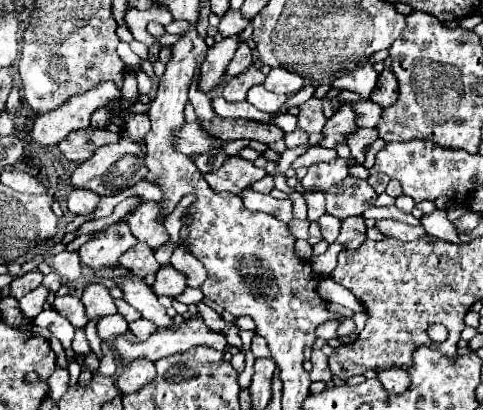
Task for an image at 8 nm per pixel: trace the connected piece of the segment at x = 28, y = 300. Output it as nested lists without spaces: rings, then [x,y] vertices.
[[[38,287],[34,291],[30,291],[28,295],[24,295],[18,303],[20,303],[20,311],[26,319],[34,319],[42,309],[44,309],[44,301],[48,297],[48,289],[46,287]]]

